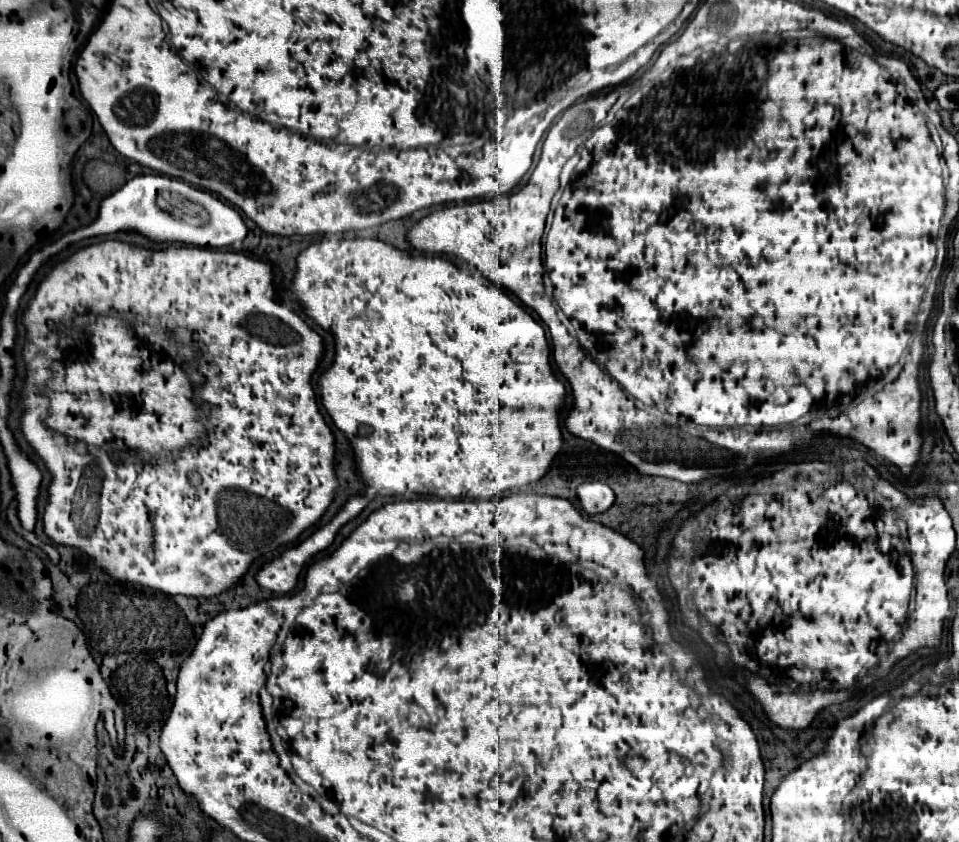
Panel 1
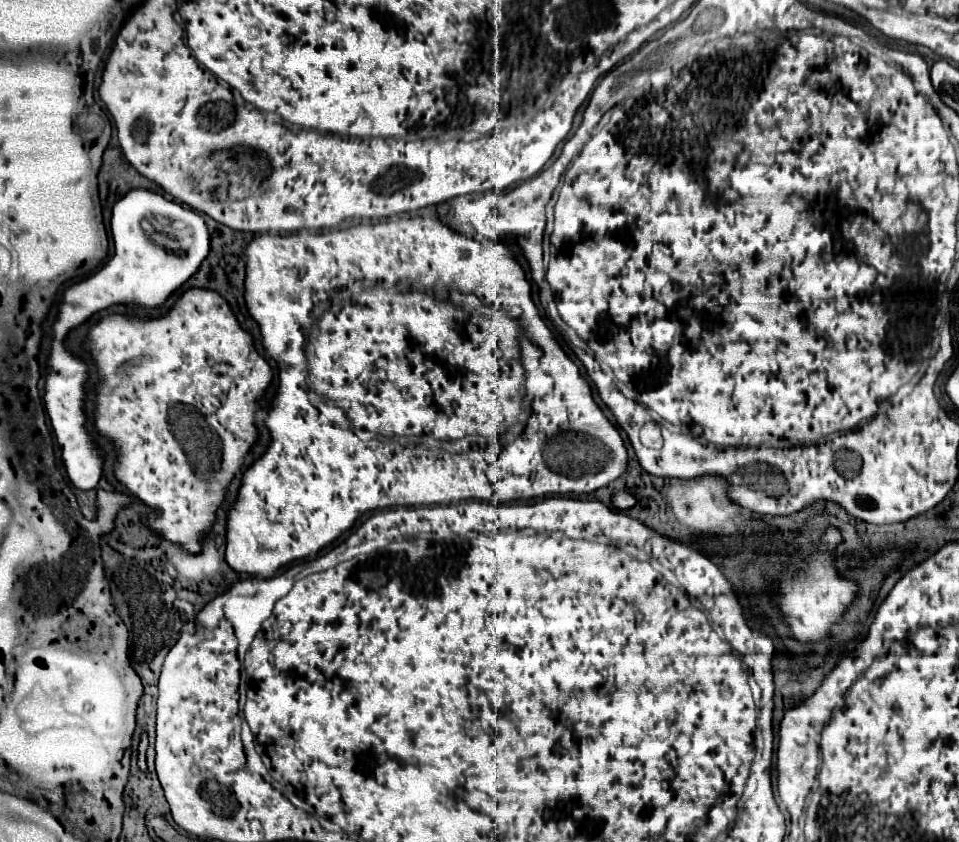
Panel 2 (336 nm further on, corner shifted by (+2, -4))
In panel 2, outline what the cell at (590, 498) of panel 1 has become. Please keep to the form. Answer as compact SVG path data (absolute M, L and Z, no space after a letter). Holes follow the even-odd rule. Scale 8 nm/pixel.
M614 491L612 493L612 505L616 507L616 509L630 509L632 505L636 503L636 499L630 495L630 493L626 493L626 491Z

